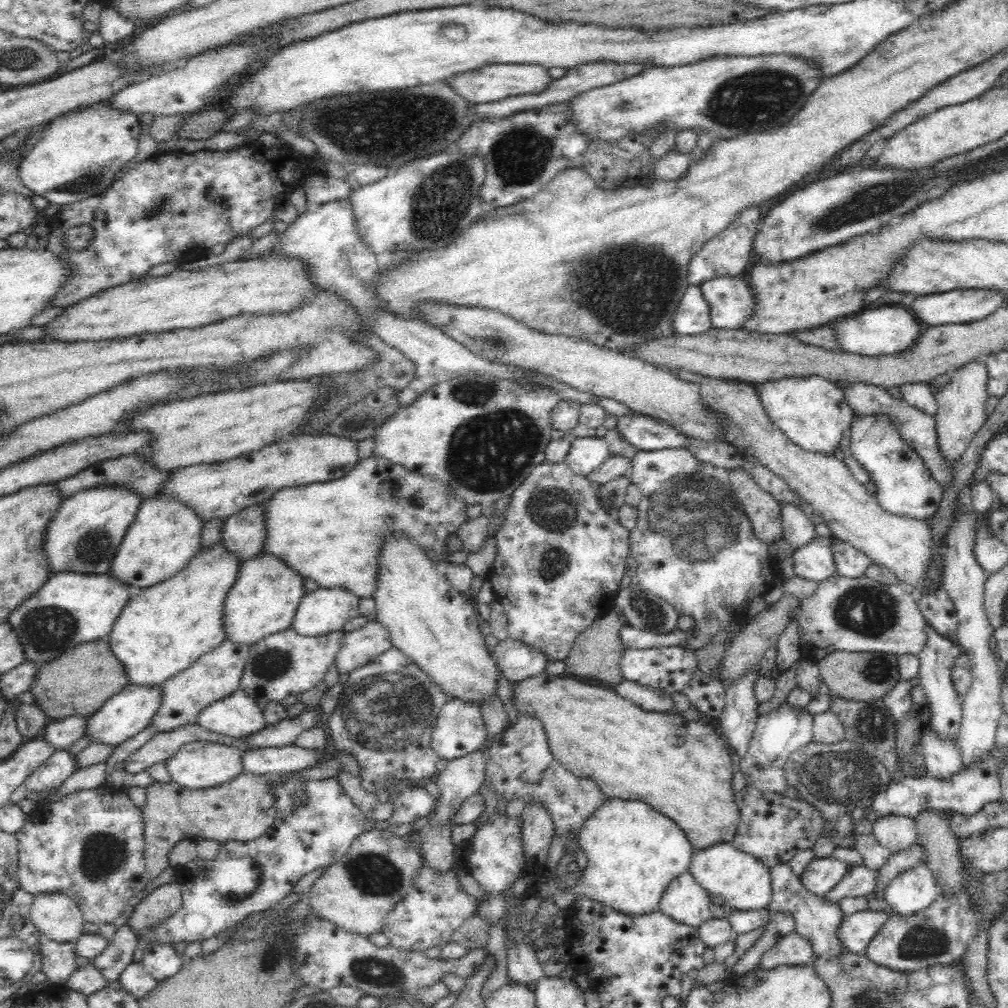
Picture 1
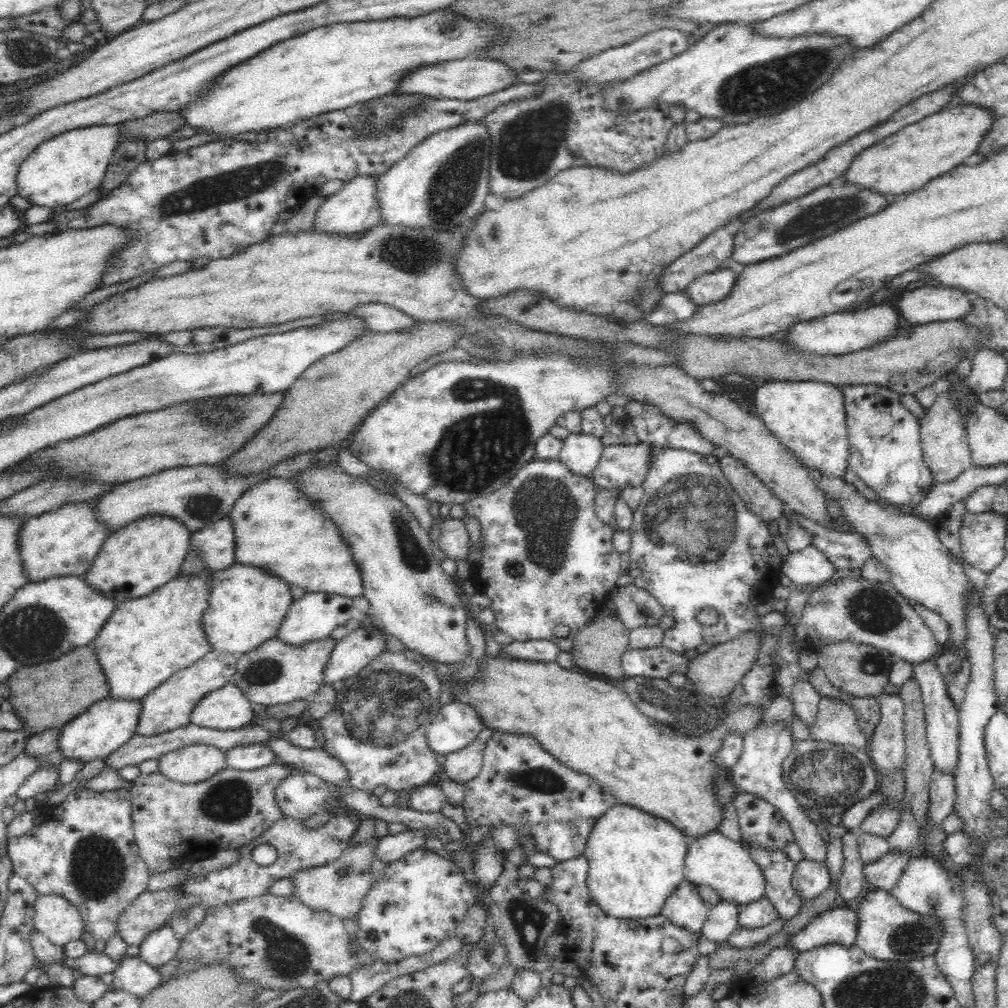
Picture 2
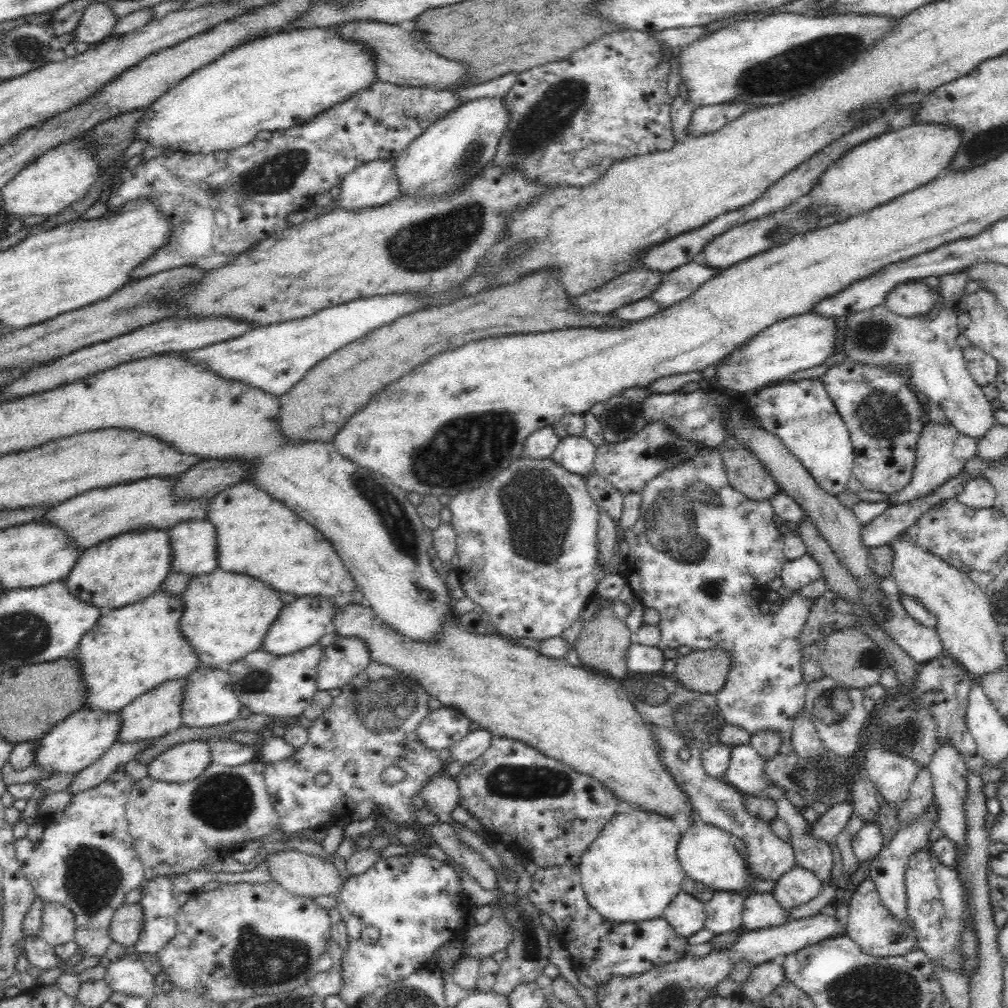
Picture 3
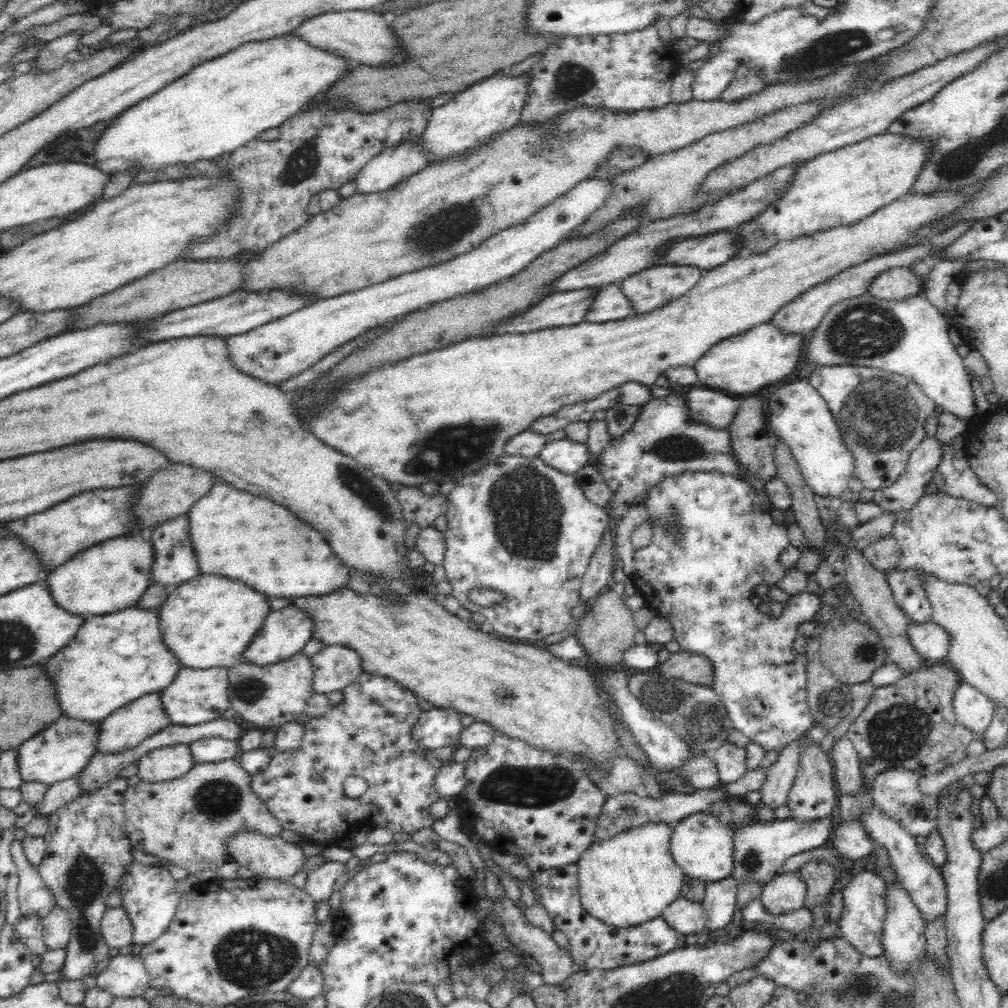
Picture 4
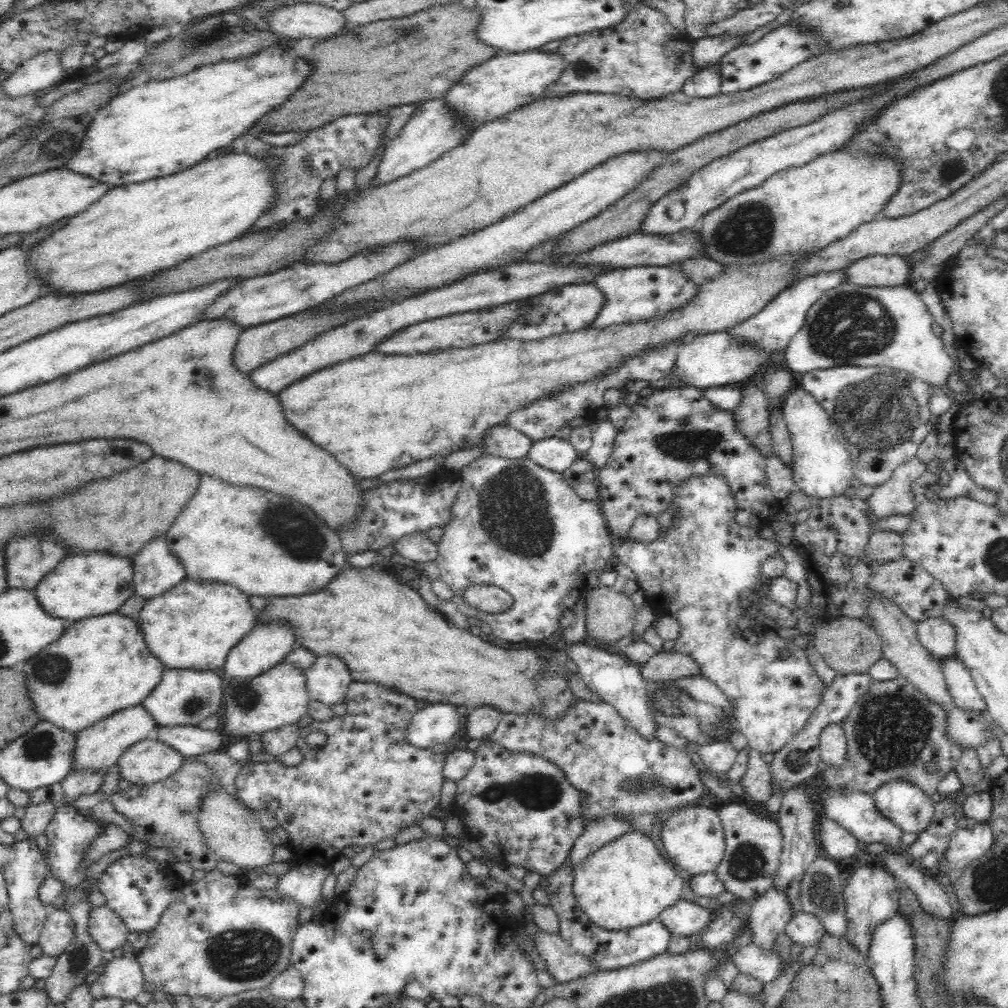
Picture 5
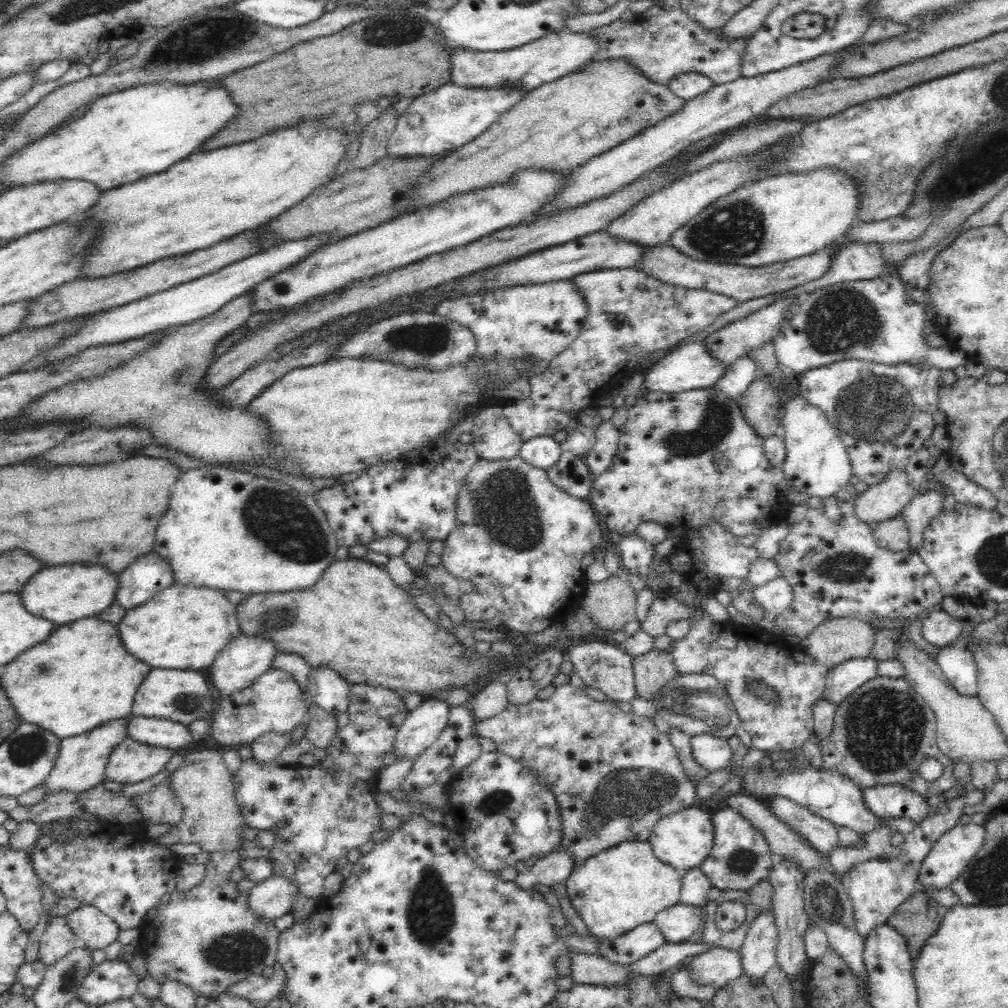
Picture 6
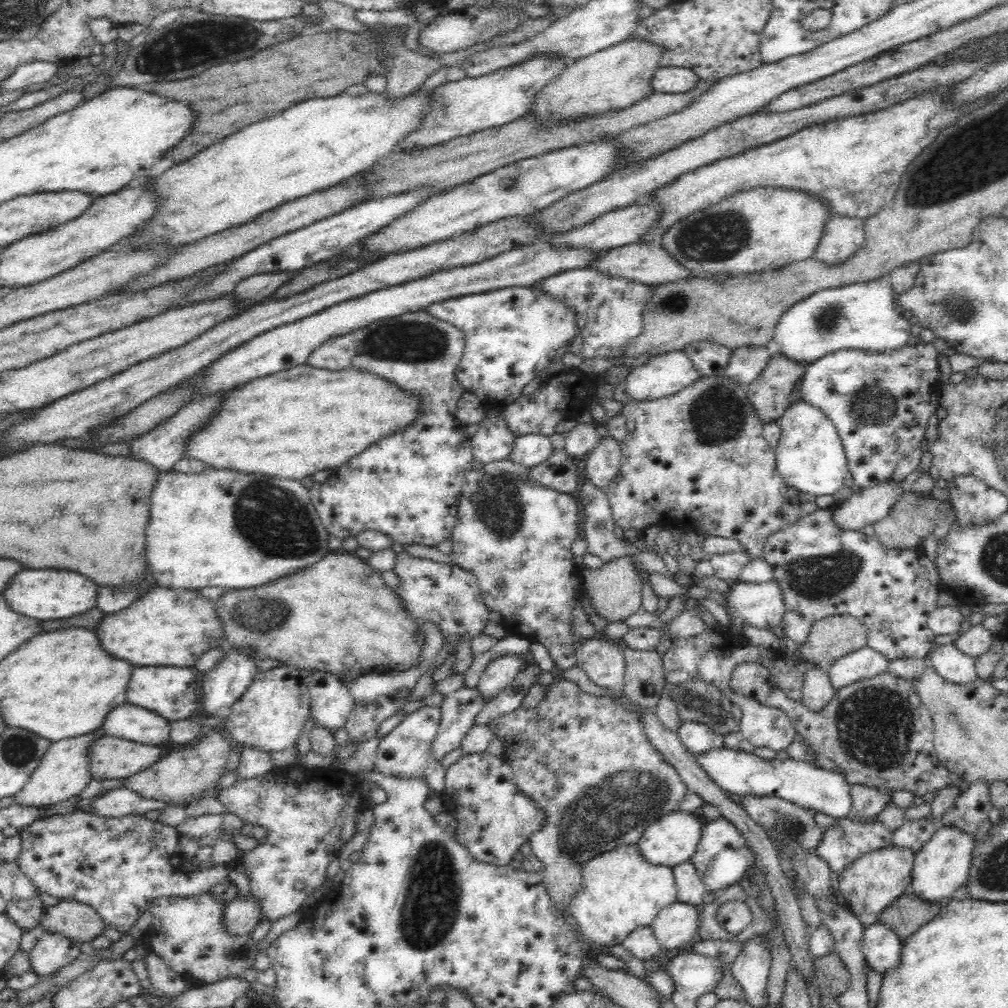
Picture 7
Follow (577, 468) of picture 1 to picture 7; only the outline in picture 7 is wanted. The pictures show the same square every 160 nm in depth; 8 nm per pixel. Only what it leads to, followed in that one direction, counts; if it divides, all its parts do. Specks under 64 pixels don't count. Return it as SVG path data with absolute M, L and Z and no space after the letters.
M545 434L516 435L508 459L516 464L532 468L544 462L553 451L551 440Z

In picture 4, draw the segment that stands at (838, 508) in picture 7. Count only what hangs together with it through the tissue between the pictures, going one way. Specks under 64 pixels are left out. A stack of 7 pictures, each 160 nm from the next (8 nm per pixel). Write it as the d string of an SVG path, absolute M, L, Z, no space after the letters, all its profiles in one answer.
M936 437L924 440L911 452L906 468L890 486L874 491L874 502L884 513L909 511L925 496L930 478L940 462L940 443Z

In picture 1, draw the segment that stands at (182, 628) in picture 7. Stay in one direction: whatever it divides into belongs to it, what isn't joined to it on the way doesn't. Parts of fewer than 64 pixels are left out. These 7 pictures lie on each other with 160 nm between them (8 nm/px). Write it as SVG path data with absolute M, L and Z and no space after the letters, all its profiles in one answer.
M268 553L257 555L240 564L236 582L228 588L222 604L222 627L226 639L253 645L265 636L291 627L294 612L298 608L304 580L278 557Z

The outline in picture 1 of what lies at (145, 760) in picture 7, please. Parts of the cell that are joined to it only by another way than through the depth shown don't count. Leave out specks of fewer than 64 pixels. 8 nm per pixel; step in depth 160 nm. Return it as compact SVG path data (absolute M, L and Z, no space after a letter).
M193 741L184 744L166 760L166 767L174 783L186 788L210 788L228 783L243 771L242 751L223 742Z

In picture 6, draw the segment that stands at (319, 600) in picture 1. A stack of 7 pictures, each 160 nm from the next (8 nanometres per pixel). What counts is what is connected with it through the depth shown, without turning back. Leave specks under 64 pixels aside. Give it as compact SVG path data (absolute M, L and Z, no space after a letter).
M238 635L229 642L214 658L212 666L205 672L216 697L230 696L237 690L250 686L256 678L264 674L270 668L273 656L276 656L274 643L262 637Z

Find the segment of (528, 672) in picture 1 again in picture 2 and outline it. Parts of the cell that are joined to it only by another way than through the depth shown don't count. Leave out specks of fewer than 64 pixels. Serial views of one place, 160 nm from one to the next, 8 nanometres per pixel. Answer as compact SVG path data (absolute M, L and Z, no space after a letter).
M553 640L512 641L504 645L501 652L516 660L529 660L530 662L554 662L561 650Z

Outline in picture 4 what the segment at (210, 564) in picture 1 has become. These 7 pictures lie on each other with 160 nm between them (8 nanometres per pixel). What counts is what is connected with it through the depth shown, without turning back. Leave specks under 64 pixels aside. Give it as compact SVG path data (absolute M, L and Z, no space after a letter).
M136 606L85 617L68 646L38 665L56 687L61 716L94 723L148 693L164 690L182 667L160 637L156 609Z

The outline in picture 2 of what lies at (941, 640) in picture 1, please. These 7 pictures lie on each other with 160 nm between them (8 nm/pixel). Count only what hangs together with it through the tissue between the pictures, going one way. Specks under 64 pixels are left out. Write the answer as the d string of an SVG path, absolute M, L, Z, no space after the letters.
M934 657L927 658L924 662L913 667L913 675L919 681L922 691L922 701L924 701L924 713L926 718L927 744L930 757L933 763L934 772L950 774L955 778L956 768L958 768L959 757L959 712L948 697L946 685L942 675L938 673L934 665Z

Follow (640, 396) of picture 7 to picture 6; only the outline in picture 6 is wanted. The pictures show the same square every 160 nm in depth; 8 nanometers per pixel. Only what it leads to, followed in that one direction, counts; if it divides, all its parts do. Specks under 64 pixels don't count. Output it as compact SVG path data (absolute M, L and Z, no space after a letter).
M691 342L677 347L659 359L650 369L644 372L642 390L644 392L677 393L698 388L708 388L724 374L725 365L717 362L709 351L706 343Z

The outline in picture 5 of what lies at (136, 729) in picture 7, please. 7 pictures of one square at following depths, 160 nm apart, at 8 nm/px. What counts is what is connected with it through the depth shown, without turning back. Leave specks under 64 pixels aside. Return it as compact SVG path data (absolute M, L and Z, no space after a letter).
M161 726L154 728L151 738L178 751L183 757L198 756L217 751L227 743L218 731L208 731L198 726Z

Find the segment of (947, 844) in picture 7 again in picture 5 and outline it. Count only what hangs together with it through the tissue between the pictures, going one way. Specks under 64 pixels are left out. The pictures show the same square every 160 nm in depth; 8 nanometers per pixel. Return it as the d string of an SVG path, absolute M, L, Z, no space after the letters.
M976 823L972 828L960 827L951 837L942 861L930 872L934 877L955 876L971 861L980 858L994 843L993 833L988 823Z

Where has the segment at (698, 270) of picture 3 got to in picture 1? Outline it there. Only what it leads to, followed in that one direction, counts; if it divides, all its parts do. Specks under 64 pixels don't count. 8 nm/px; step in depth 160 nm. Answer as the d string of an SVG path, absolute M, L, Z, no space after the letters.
M738 276L708 280L700 289L708 303L711 323L716 328L742 329L742 322L754 312L750 287Z

